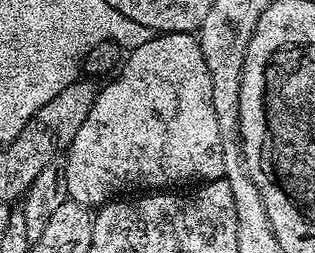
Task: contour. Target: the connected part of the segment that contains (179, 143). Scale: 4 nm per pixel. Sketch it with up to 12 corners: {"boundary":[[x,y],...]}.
{"boundary":[[193,34],[123,58],[66,154],[82,206],[221,180]]}

